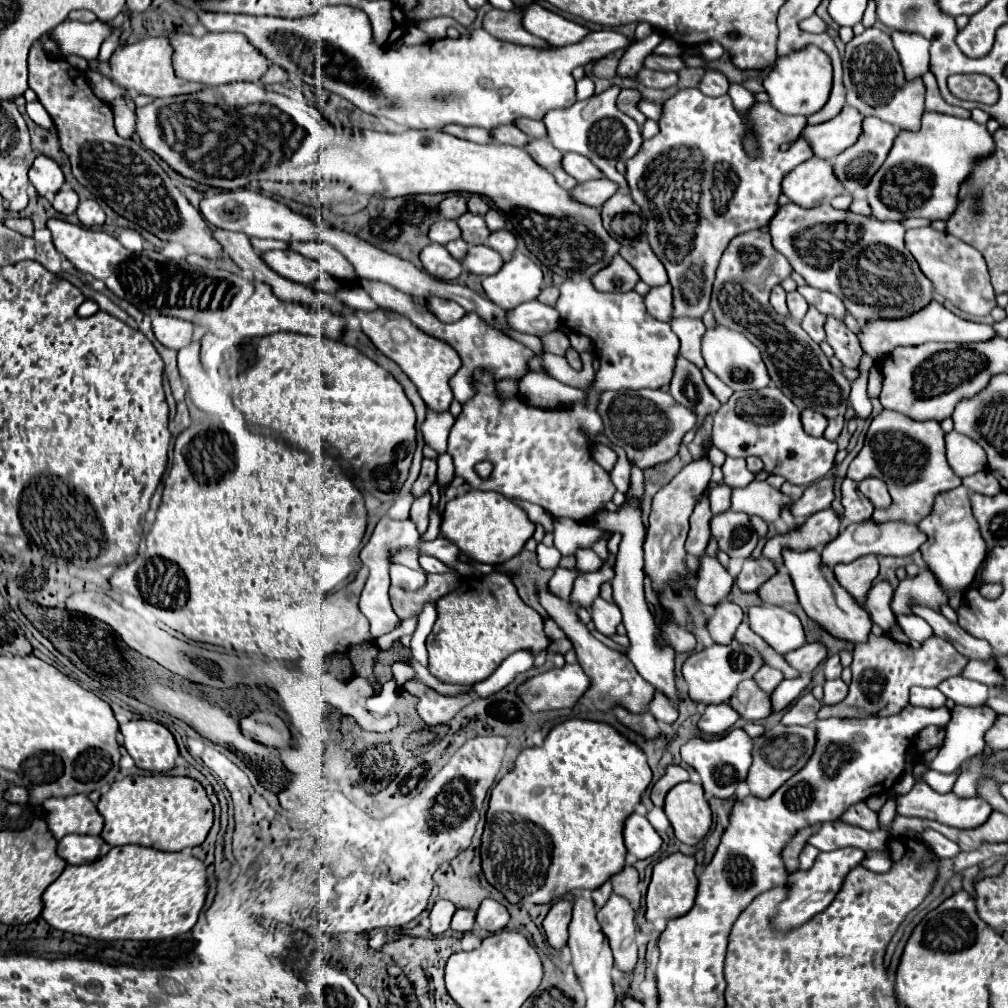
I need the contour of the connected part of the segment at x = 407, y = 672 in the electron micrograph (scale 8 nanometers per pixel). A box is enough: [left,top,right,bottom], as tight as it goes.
[392,663,414,685]

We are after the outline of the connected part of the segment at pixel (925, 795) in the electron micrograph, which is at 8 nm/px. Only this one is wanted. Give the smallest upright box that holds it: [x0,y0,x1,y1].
[896,783,992,829]

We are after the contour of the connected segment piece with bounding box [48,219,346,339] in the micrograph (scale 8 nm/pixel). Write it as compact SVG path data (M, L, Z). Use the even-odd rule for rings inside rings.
M48 219L56 249L82 273L100 281L120 299L128 299L142 313L170 315L186 319L194 325L204 325L212 333L228 337L262 337L278 331L294 331L304 335L326 335L340 339L346 329L346 317L328 311L326 307L308 307L302 303L286 303L272 293L270 285L248 281L224 269L208 269L190 265L184 259L166 259L162 253L144 249L130 253L120 241L106 231L94 231L62 219Z

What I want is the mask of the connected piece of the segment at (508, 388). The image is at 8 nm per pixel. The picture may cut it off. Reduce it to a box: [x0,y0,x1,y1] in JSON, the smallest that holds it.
[496,379,518,398]

